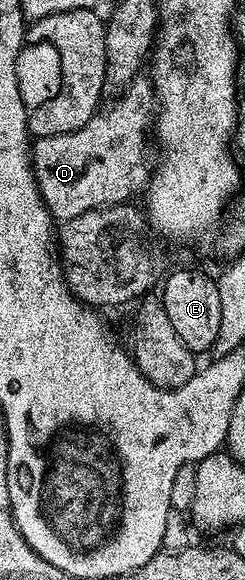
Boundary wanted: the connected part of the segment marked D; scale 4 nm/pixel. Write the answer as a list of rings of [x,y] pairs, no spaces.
[[[139,75],[115,97],[110,106],[99,108],[80,131],[33,138],[34,178],[55,222],[71,221],[84,211],[104,205],[129,202],[150,183],[152,161],[146,158],[146,132],[151,132],[156,120],[153,84],[149,76]]]

